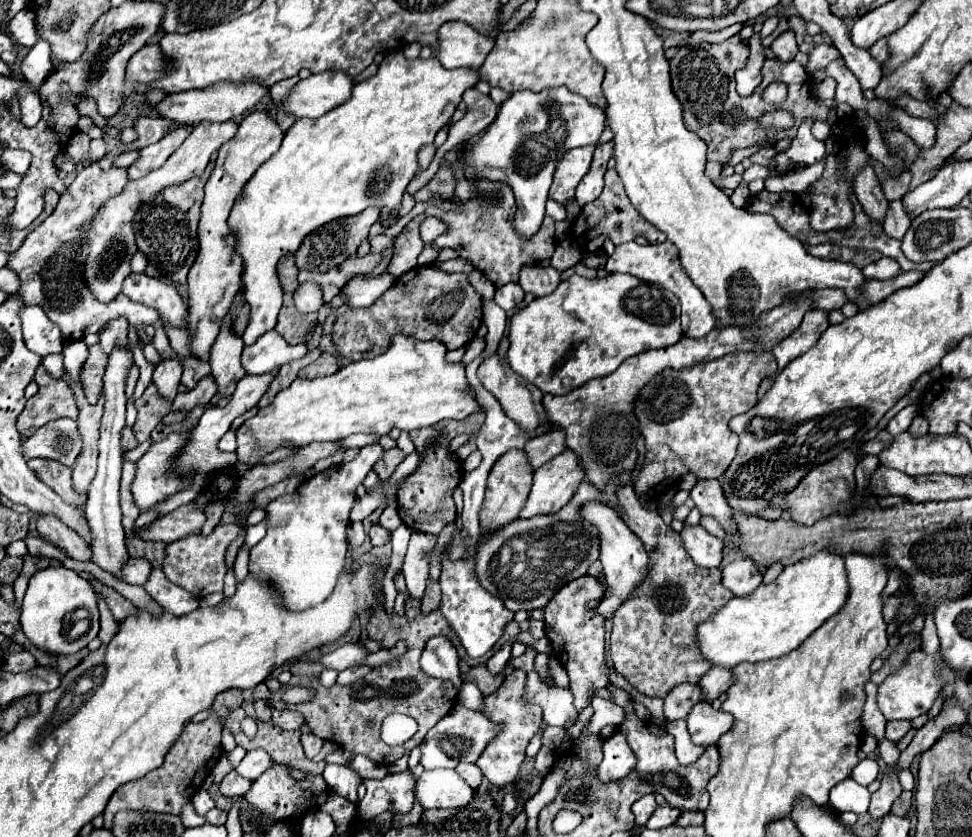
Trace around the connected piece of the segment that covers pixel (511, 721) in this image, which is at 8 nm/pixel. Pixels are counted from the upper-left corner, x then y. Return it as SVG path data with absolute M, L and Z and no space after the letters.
M515 669L511 675L505 677L503 685L493 693L483 697L483 715L487 715L493 723L501 725L501 731L497 733L497 739L493 739L493 743L489 743L489 747L485 747L485 751L481 753L481 757L477 759L477 767L481 767L483 777L489 779L491 785L503 787L509 785L517 779L519 773L519 765L525 757L525 747L529 743L529 739L539 731L539 725L543 721L543 711L539 705L529 705L525 703L525 681L527 681L527 673Z

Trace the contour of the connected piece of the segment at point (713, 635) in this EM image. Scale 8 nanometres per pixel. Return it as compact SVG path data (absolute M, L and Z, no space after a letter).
M827 551L787 565L773 583L761 583L745 597L733 597L711 619L697 625L699 655L713 667L733 669L743 661L767 661L797 649L847 601L849 585L843 557Z

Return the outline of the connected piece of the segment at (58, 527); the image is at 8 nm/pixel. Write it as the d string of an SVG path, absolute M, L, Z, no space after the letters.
M39 515L37 519L37 531L43 539L51 541L65 553L69 553L77 561L89 561L91 559L91 547L71 529L65 527L55 515Z

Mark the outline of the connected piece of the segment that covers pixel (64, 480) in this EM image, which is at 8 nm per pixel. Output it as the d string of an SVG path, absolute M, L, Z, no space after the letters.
M29 459L27 461L29 469L35 471L35 475L53 491L57 491L57 495L61 495L61 499L65 499L65 503L73 505L73 507L83 507L85 505L85 495L77 495L77 491L73 491L73 483L71 483L71 469L57 463L57 461L49 461L49 459Z

